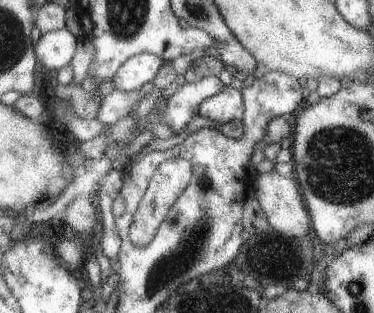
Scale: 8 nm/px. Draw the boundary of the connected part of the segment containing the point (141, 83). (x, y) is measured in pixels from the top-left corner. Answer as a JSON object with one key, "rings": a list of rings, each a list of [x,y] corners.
{"rings":[[[138,54],[127,60],[117,72],[114,82],[114,89],[120,91],[139,91],[148,88],[149,83],[159,74],[165,59],[156,54]]]}

